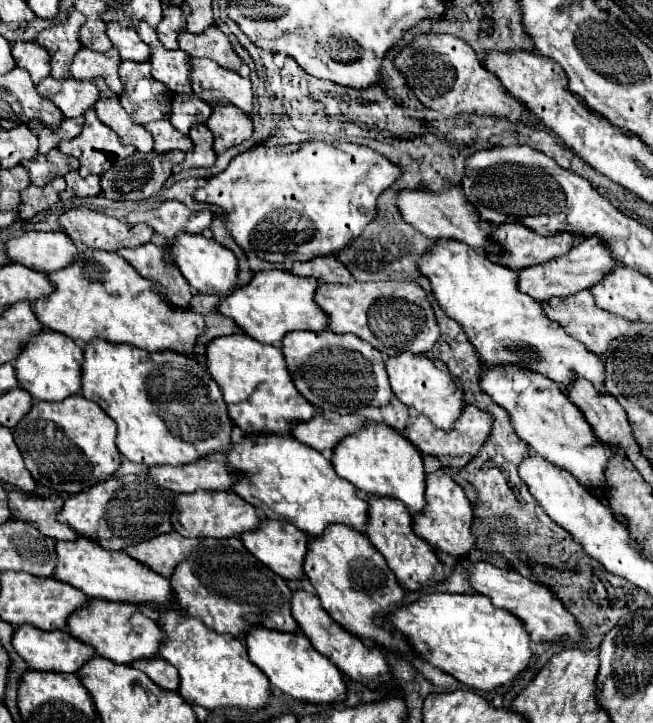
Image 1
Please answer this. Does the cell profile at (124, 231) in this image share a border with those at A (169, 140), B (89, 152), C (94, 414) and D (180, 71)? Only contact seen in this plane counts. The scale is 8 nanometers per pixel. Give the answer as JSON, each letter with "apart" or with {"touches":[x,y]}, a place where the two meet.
{"A":"apart","B":"apart","C":"apart","D":"apart"}

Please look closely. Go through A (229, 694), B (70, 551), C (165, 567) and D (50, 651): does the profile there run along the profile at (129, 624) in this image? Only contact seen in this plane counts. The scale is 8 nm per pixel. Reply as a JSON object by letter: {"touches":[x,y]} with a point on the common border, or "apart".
{"A":{"touches":[163,635]},"B":{"touches":[115,601]},"C":"apart","D":{"touches":[82,641]}}

